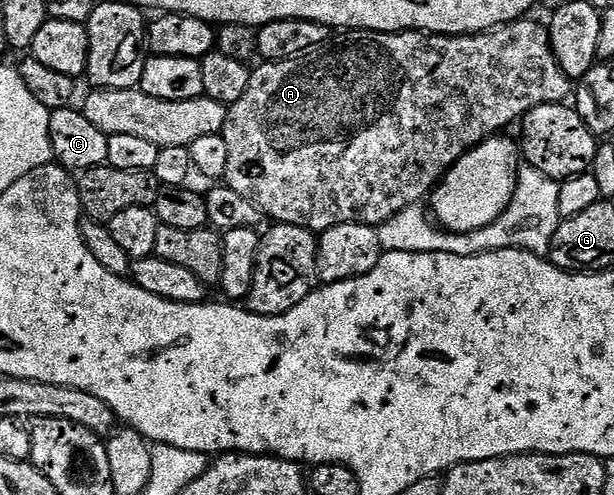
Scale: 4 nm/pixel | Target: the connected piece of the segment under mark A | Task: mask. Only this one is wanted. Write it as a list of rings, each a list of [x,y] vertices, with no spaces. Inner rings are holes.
[[[523,16],[517,22],[495,26],[493,30],[484,30],[481,34],[428,34],[421,30],[379,34],[373,30],[352,30],[343,33],[339,37],[342,39],[329,48],[319,48],[297,58],[255,65],[248,80],[248,92],[244,92],[244,96],[240,96],[240,100],[236,100],[236,104],[229,106],[226,112],[226,123],[221,132],[224,144],[228,144],[225,185],[230,186],[232,192],[240,192],[244,200],[252,200],[252,204],[256,204],[267,219],[274,218],[270,220],[278,224],[292,224],[315,232],[349,222],[375,228],[381,226],[404,208],[419,205],[473,146],[479,146],[486,138],[501,135],[505,126],[512,125],[514,121],[515,125],[526,117],[529,110],[540,108],[540,104],[565,103],[571,97],[572,80],[564,68],[560,68],[552,52],[550,31],[543,23],[541,26],[532,19]]]

